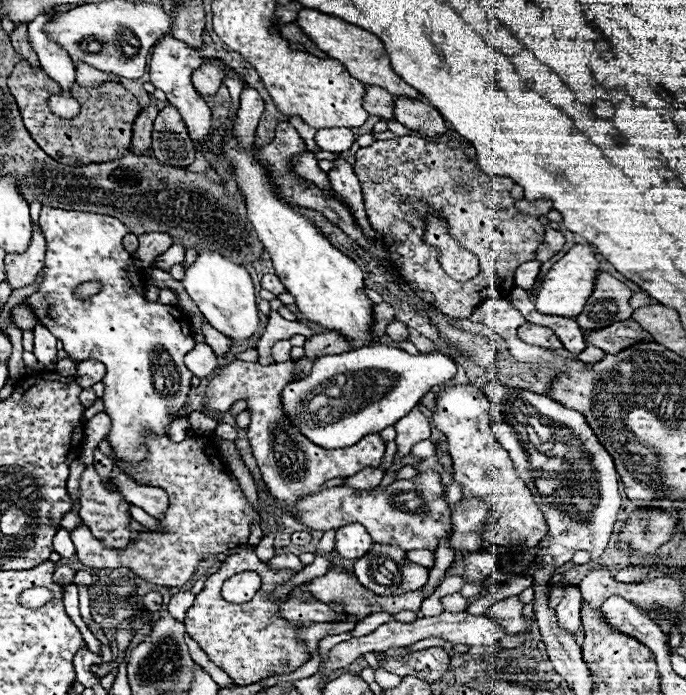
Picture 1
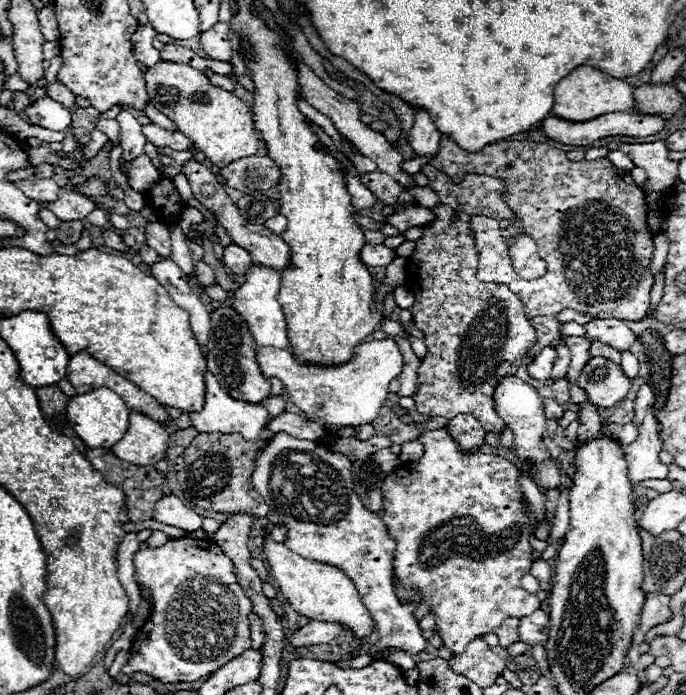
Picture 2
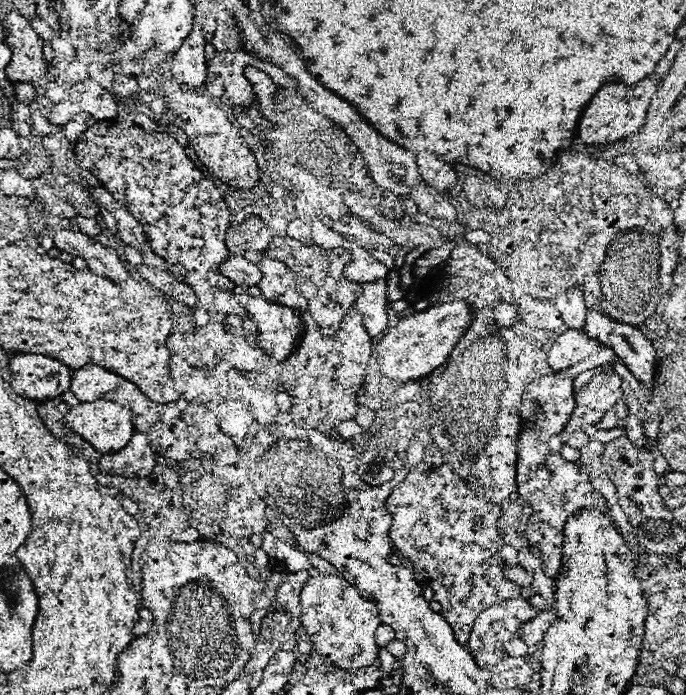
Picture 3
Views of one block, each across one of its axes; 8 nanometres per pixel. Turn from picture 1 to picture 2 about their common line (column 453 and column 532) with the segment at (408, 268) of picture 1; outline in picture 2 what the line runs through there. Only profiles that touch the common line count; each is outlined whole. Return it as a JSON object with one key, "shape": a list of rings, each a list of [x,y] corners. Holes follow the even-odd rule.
{"shape":[[[442,134],[438,154],[430,160],[430,164],[450,176],[454,182],[462,182],[466,174],[486,174],[504,182],[504,200],[510,202],[510,208],[516,214],[516,222],[508,226],[508,230],[500,230],[498,220],[486,216],[474,216],[470,222],[478,250],[478,280],[508,284],[510,290],[520,296],[528,318],[558,314],[564,308],[590,312],[594,318],[642,320],[646,316],[652,290],[650,262],[654,242],[644,228],[646,196],[642,188],[634,184],[628,170],[618,170],[606,158],[570,162],[562,150],[534,140],[494,142],[478,152],[468,152],[446,134]],[[520,232],[526,232],[536,240],[540,258],[548,264],[546,274],[536,280],[520,278],[510,264],[506,240]]]}

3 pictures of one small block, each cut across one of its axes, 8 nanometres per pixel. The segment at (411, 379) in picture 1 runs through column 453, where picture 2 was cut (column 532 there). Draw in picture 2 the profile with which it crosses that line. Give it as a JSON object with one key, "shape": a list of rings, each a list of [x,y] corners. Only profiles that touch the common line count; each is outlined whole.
{"shape":[[[544,348],[542,352],[538,352],[534,356],[532,362],[528,362],[528,374],[534,378],[534,380],[548,380],[550,378],[550,372],[552,372],[552,364],[556,360],[556,350],[554,348]]]}

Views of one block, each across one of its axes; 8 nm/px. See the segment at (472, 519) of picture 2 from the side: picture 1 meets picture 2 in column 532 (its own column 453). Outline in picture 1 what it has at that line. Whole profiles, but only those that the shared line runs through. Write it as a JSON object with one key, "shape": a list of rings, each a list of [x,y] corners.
{"shape":[[[454,594],[454,596],[444,596],[442,604],[444,604],[446,612],[462,612],[462,610],[466,610],[468,602],[460,594]]]}

